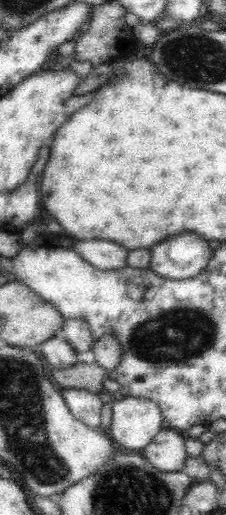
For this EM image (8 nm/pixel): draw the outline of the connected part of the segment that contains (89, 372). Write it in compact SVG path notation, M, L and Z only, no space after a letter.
M81 360L69 369L50 368L49 373L52 373L51 380L60 388L80 389L94 394L106 391L103 383L110 375L93 360Z

